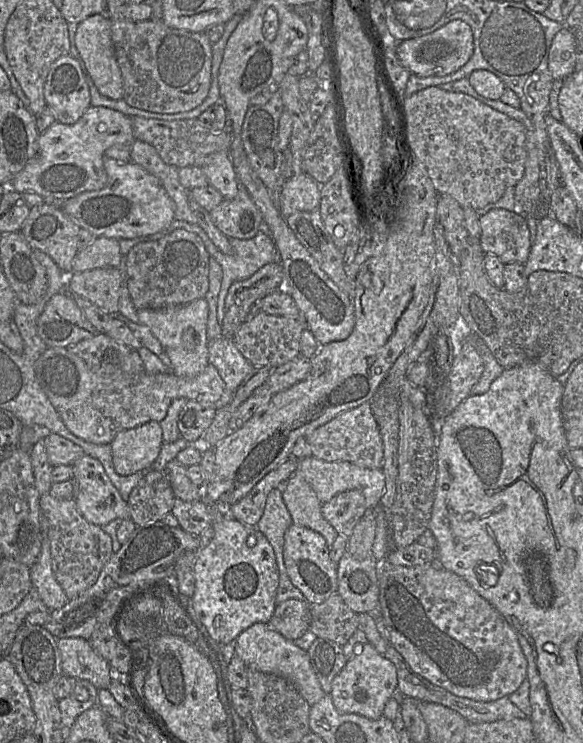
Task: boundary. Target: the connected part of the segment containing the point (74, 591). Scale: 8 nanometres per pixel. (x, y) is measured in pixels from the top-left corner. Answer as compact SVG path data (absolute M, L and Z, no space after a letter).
M50 492L39 497L41 515L47 521L54 576L68 600L91 587L113 555L112 539L101 526L88 522L78 511L74 499L62 499Z

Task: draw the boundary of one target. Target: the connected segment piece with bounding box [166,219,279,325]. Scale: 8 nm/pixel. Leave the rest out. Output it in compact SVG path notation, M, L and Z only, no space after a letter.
M174 219L171 224L167 227L166 235L171 233L177 228L184 228L189 232L195 233L203 241L207 252L210 257L215 259L222 267L223 276L221 281L221 288L217 300L217 320L220 325L223 323L224 318L224 306L225 299L228 294L228 290L231 285L236 281L242 281L250 278L255 272L260 268L269 264L271 262L279 262L279 253L276 249L276 246L267 233L267 227L260 230L253 238L251 239L239 239L239 238L229 238L229 242L233 247L234 253L232 255L225 255L221 253L216 246L209 239L205 231L198 224L190 224L186 221Z

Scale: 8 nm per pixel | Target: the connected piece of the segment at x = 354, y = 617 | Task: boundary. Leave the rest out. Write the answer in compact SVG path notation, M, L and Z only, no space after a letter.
M338 592L321 604L310 605L308 630L317 638L344 645L358 628L358 615L343 601Z

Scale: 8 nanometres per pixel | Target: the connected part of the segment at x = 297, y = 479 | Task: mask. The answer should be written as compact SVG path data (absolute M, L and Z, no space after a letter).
M294 473L284 483L282 498L290 513L292 523L322 535L330 550L338 533L323 517L321 502L302 476Z

